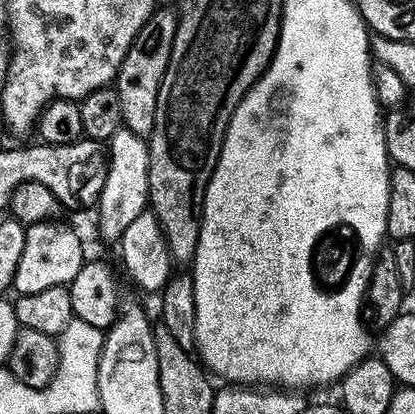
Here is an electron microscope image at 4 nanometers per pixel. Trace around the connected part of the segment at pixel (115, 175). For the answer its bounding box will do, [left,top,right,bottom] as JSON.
[97,129,149,240]

